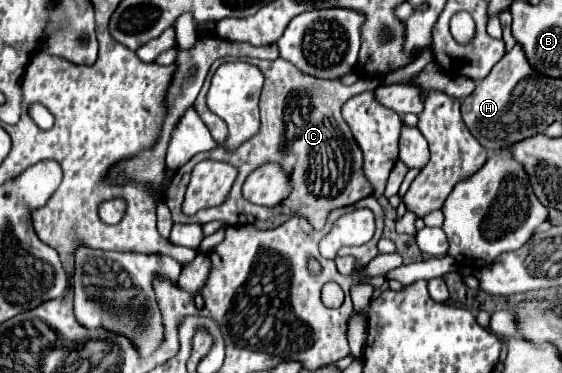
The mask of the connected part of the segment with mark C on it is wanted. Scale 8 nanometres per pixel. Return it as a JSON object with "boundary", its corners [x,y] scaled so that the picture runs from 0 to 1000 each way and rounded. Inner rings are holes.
{"boundary":[[[500,153],[489,164],[447,158],[443,169],[461,180],[472,201],[472,228],[468,228],[464,271],[461,271],[461,282],[468,282],[464,346],[461,346],[457,367],[450,367],[450,373],[429,383],[422,399],[407,405],[400,394],[400,378],[407,362],[404,330],[393,314],[386,314],[379,298],[372,298],[368,276],[365,276],[365,260],[372,244],[372,212],[375,212],[375,206],[368,206],[368,223],[361,228],[354,260],[347,265],[347,282],[351,282],[351,298],[358,303],[358,319],[372,340],[386,394],[375,405],[365,405],[365,410],[351,410],[333,442],[326,442],[308,469],[308,485],[294,517],[294,544],[308,571],[308,598],[361,603],[361,598],[390,587],[400,603],[425,609],[425,603],[450,603],[457,592],[472,592],[472,587],[496,582],[496,576],[536,576],[536,582],[546,582],[560,614],[575,614],[589,560],[628,550],[639,534],[664,517],[660,491],[649,485],[649,469],[646,469],[646,405],[635,389],[621,335],[614,330],[614,319],[607,308],[607,287],[621,260],[628,260],[642,244],[653,244],[653,239],[667,239],[671,228],[678,228],[678,217],[671,206],[664,206],[664,212],[653,206],[653,212],[639,212],[625,233],[614,233],[607,217],[582,217],[582,212],[564,212],[564,206],[543,201],[514,164],[504,164]],[[363,426],[404,432],[404,437],[418,442],[425,453],[422,501],[415,501],[407,539],[400,539],[400,550],[393,550],[393,560],[361,560],[340,582],[340,576],[322,571],[322,544],[329,534],[329,507],[333,507],[333,469],[340,464],[340,453],[347,442]],[[472,437],[496,437],[500,453],[507,458],[507,469],[518,480],[514,528],[486,555],[454,550],[454,544],[440,539],[429,517],[429,501],[432,501],[436,480],[447,469],[447,458],[454,458],[457,448],[464,448]]]}

